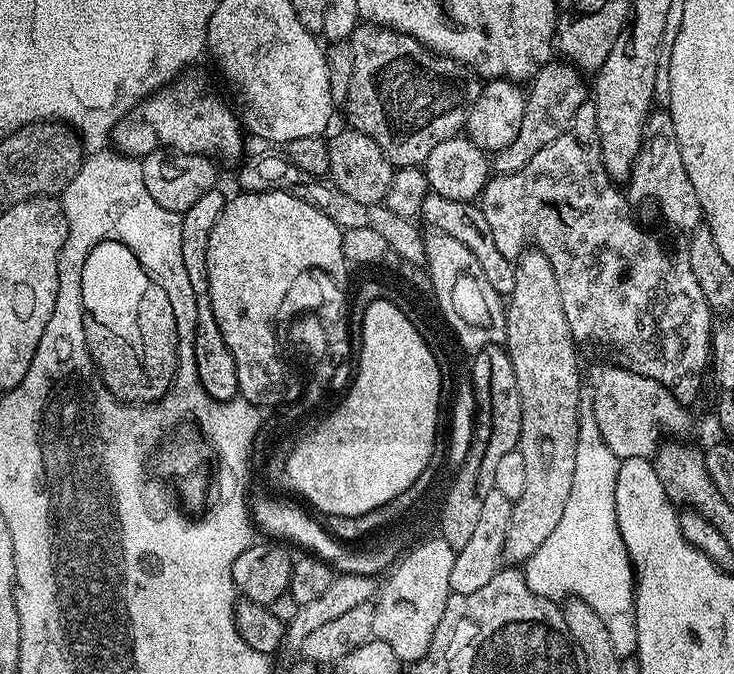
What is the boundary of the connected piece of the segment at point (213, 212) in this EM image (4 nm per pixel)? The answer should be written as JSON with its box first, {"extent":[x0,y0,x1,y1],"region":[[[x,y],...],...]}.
{"extent":[181,187,238,400],"region":[[[219,187],[212,188],[190,210],[181,215],[182,228],[182,262],[186,265],[186,274],[194,286],[194,294],[198,298],[198,322],[194,330],[194,364],[198,368],[200,385],[212,400],[233,400],[237,397],[238,370],[234,370],[234,354],[230,354],[230,346],[226,346],[226,338],[222,338],[222,330],[214,318],[212,303],[208,297],[208,267],[206,266],[206,250],[210,246],[210,234],[214,231],[214,222],[222,214],[226,196],[220,193]]]}

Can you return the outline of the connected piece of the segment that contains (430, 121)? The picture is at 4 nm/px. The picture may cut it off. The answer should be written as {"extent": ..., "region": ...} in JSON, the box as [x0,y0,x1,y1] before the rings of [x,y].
{"extent":[347,22,482,168],"region":[[[362,22],[352,31],[350,43],[354,54],[354,78],[350,78],[347,123],[372,138],[396,168],[424,165],[426,158],[430,158],[430,150],[434,150],[438,142],[446,142],[446,138],[464,132],[464,123],[468,121],[474,102],[478,102],[482,87],[481,77],[471,68],[433,52],[405,32],[381,28],[379,24]]]}

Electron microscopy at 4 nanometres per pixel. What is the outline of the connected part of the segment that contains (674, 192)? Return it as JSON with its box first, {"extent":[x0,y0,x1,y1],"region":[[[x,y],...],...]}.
{"extent":[626,110,701,234],"region":[[[653,110],[648,113],[640,149],[634,158],[632,173],[626,181],[626,192],[633,201],[653,200],[657,210],[664,215],[665,222],[684,232],[683,234],[691,234],[701,224],[698,194],[694,194],[690,174],[686,174],[682,150],[678,150],[678,134],[674,134],[674,122],[667,110]]]}

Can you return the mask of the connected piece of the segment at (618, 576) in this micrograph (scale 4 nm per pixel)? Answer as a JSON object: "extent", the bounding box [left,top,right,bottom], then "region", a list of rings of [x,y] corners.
{"extent":[522,395,636,658],"region":[[[581,395],[578,454],[574,458],[574,486],[570,486],[570,498],[566,498],[558,526],[554,526],[550,538],[534,550],[522,571],[534,594],[548,596],[556,594],[552,592],[568,592],[564,594],[586,602],[586,606],[602,618],[602,626],[610,633],[616,653],[628,658],[636,651],[636,578],[614,510],[614,486],[620,461],[596,428],[591,395]]]}

